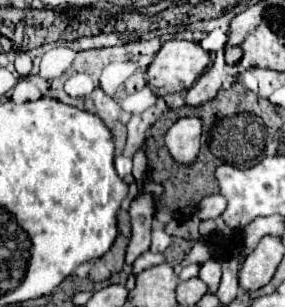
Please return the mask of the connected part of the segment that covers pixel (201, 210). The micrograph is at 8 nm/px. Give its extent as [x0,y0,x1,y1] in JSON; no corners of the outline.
[198,195,226,219]

